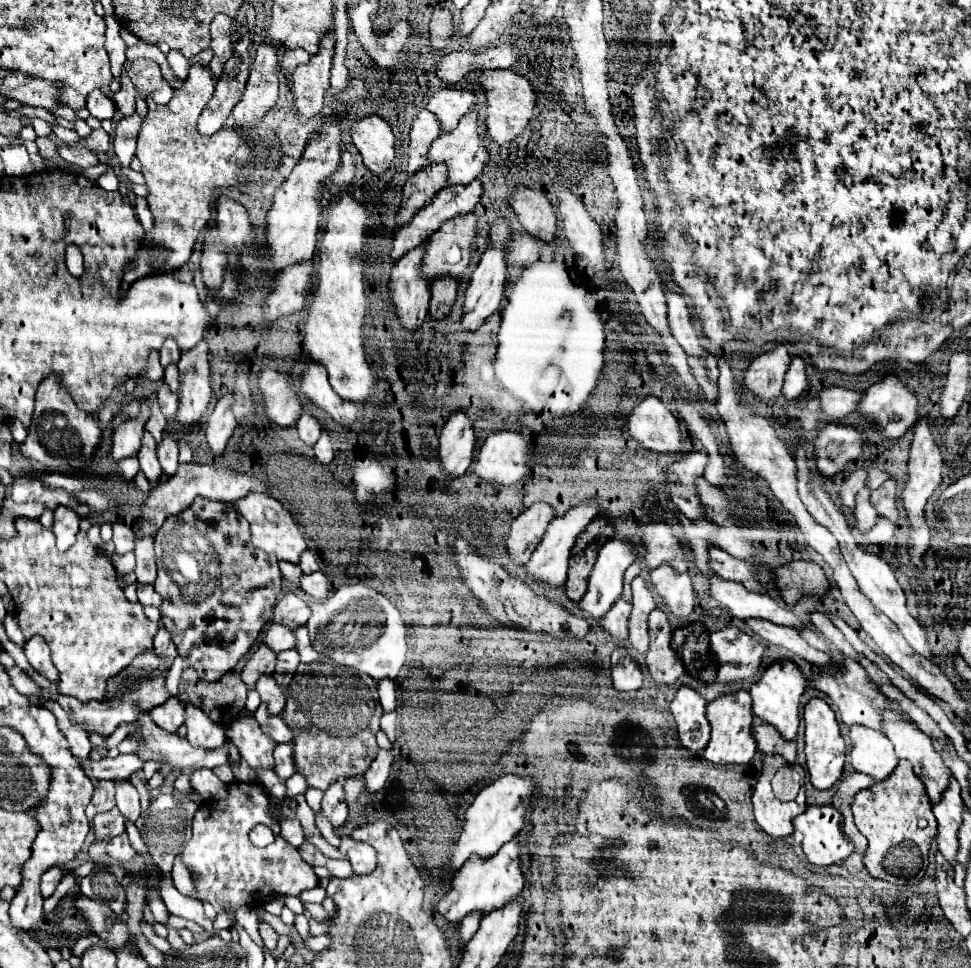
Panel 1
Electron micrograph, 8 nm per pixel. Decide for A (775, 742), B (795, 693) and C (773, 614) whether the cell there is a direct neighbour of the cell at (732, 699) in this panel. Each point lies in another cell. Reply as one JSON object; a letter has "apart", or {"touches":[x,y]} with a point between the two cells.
{"A":{"touches":[753,736]},"B":{"touches":[752,705]},"C":"apart"}

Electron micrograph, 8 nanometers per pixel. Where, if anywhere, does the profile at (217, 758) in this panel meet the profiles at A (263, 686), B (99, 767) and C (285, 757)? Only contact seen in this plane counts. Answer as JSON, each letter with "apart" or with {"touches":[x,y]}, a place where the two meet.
{"A":"apart","B":{"touches":[139,756]},"C":"apart"}

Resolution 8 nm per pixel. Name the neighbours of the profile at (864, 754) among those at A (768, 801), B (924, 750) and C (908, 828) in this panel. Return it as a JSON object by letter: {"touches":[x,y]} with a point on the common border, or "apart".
{"A":"apart","B":{"touches":[891,744]},"C":{"touches":[889,774]}}

